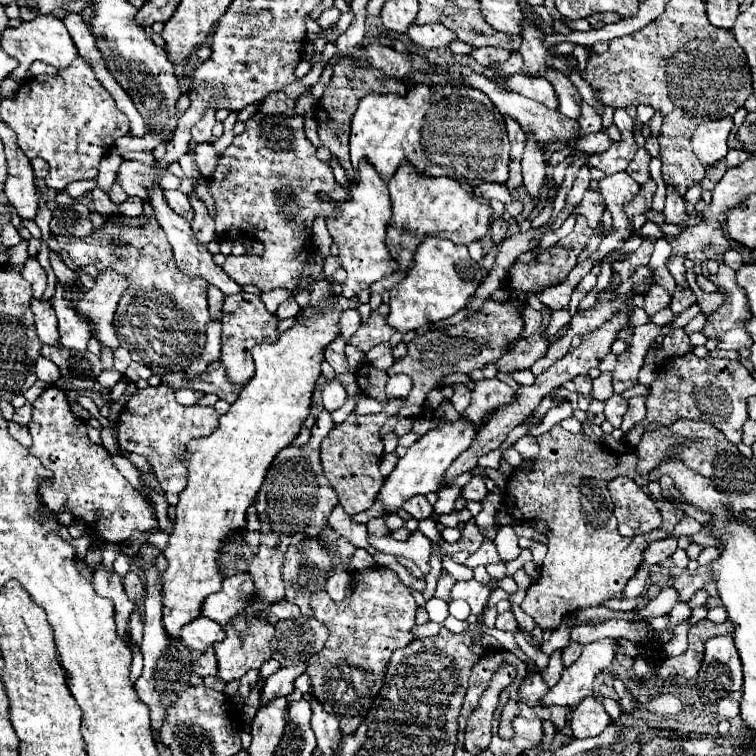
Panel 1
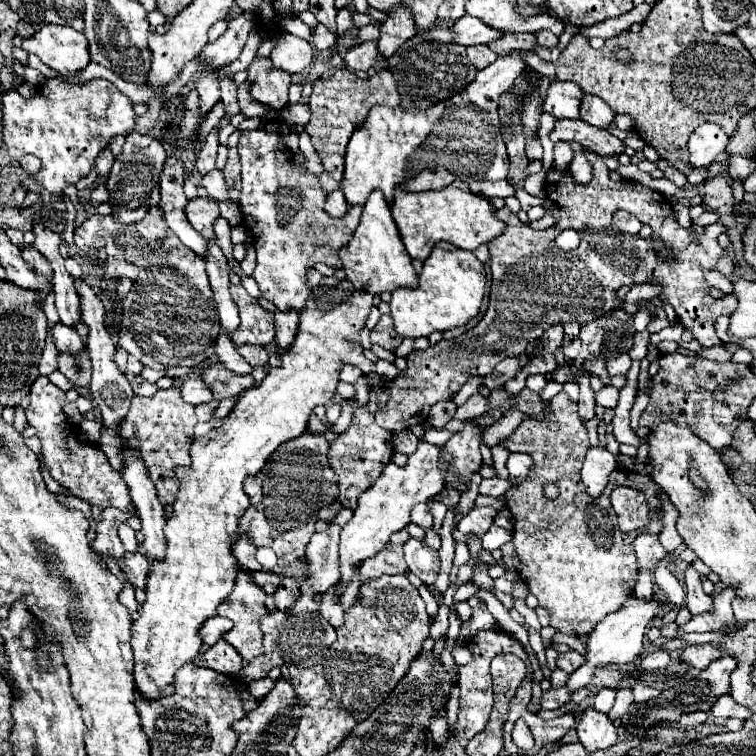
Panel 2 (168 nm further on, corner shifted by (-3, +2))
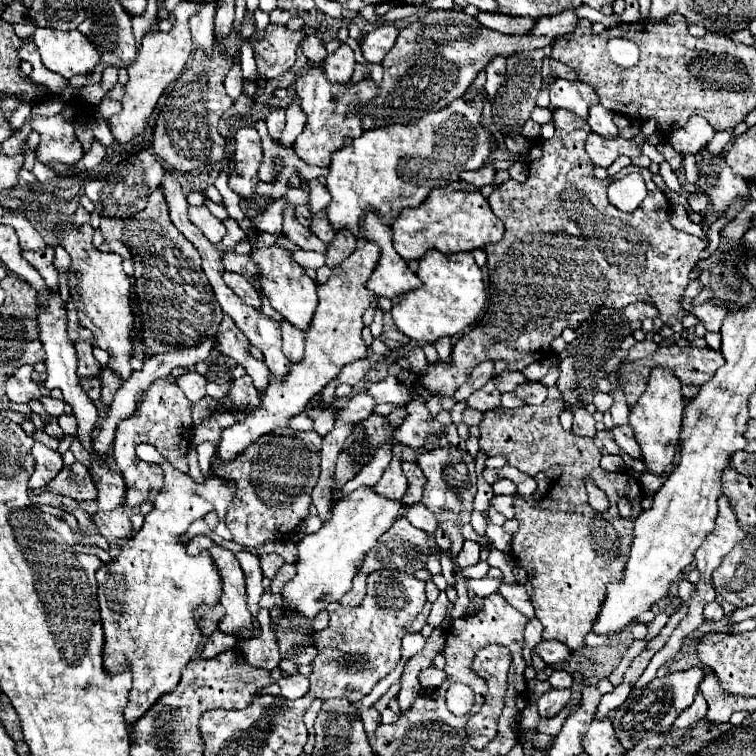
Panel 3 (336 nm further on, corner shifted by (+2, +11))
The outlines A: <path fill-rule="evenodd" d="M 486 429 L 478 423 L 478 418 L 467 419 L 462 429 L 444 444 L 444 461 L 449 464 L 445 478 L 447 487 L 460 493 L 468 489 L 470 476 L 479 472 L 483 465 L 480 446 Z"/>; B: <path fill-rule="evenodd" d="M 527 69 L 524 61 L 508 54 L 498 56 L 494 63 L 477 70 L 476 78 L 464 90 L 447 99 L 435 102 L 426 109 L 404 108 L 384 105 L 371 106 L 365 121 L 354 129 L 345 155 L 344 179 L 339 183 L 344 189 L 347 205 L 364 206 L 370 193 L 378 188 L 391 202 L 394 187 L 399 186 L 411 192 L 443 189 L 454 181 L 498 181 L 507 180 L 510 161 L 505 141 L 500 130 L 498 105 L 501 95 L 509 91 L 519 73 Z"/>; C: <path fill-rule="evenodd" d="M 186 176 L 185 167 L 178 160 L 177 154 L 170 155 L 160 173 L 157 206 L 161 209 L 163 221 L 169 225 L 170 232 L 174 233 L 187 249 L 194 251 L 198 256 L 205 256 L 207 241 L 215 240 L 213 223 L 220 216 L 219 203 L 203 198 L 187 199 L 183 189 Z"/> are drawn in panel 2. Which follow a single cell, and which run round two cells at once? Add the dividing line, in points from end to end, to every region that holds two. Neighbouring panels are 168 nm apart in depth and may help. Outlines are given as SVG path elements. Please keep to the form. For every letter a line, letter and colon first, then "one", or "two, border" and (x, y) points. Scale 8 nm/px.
A: one
B: one
C: two, border (189, 199), (184, 208), (185, 217), (207, 240)

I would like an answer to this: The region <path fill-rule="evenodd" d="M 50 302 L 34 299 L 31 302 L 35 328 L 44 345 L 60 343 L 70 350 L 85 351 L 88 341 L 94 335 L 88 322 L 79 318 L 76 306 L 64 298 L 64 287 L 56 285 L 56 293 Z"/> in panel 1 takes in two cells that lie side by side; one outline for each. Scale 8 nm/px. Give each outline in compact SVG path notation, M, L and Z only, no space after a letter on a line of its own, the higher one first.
M61 284L56 285L56 293L50 300L58 319L60 345L70 350L87 350L87 343L94 335L93 329L88 322L79 318L77 307L64 298L64 287Z
M34 299L31 302L31 310L34 314L35 328L39 340L44 345L50 346L60 343L58 319L51 303Z

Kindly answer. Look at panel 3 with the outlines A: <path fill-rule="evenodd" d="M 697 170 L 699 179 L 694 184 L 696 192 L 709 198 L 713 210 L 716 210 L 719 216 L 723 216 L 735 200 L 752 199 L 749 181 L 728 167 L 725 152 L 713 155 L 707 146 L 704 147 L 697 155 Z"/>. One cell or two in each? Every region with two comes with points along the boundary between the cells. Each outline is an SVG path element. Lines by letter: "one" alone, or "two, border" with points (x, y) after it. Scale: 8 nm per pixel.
A: one

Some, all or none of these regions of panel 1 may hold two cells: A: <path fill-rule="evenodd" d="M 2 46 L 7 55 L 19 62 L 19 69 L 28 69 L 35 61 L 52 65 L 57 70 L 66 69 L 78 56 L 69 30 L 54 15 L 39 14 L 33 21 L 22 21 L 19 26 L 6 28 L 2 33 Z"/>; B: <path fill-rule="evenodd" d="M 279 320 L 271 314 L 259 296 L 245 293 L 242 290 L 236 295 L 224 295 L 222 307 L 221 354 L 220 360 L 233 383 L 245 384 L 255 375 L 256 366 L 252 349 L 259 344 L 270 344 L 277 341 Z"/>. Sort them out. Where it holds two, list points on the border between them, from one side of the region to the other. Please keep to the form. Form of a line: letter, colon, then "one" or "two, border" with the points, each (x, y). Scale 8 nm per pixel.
A: one
B: one

